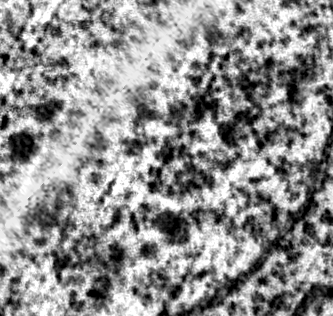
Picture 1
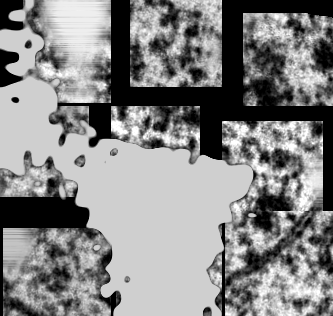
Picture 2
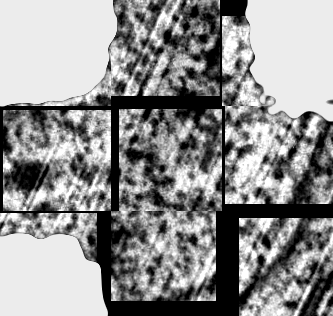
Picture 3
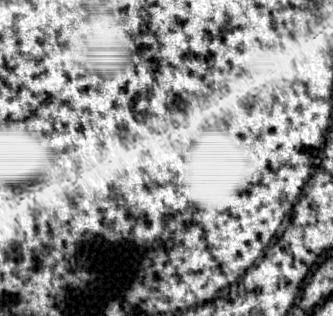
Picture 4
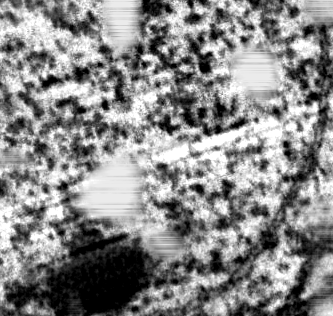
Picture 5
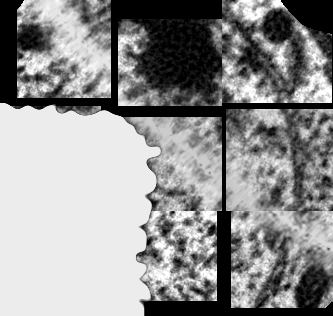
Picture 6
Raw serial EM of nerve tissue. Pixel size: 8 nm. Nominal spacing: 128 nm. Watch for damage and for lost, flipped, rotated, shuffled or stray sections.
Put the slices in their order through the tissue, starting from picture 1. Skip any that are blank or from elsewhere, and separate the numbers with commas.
1, 2, 3, 4, 5, 6

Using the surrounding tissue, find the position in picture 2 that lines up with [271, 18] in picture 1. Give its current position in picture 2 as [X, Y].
[326, 86]

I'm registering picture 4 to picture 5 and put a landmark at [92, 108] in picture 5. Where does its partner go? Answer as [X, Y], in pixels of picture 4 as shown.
[85, 113]

